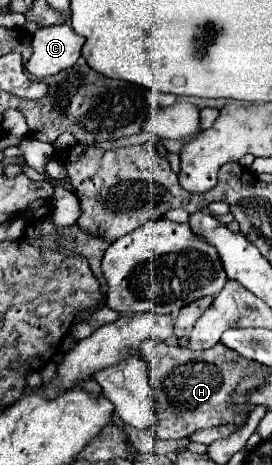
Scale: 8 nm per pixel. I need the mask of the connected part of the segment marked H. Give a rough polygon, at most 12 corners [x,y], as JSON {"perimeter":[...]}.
{"perimeter":[[147,340],[157,438],[247,416],[227,404],[251,368],[221,342]]}

